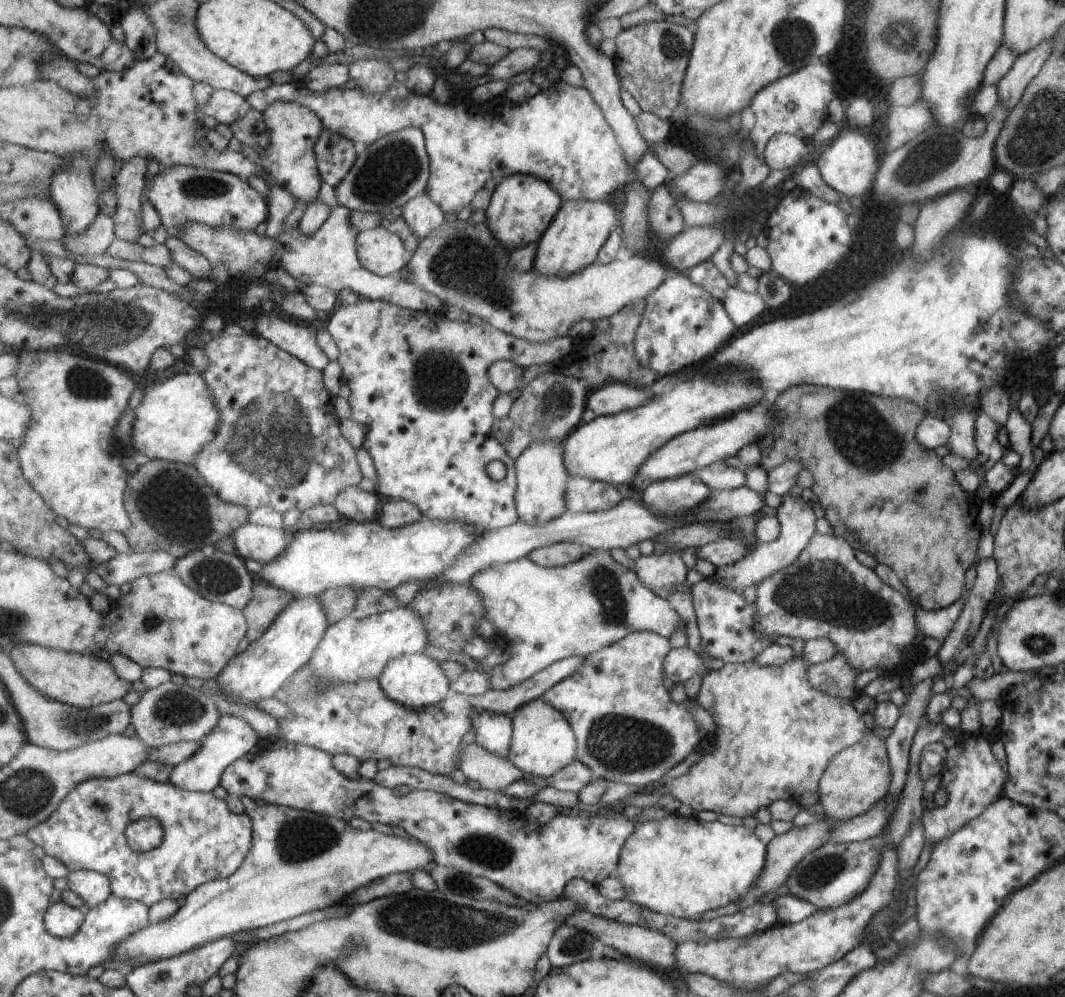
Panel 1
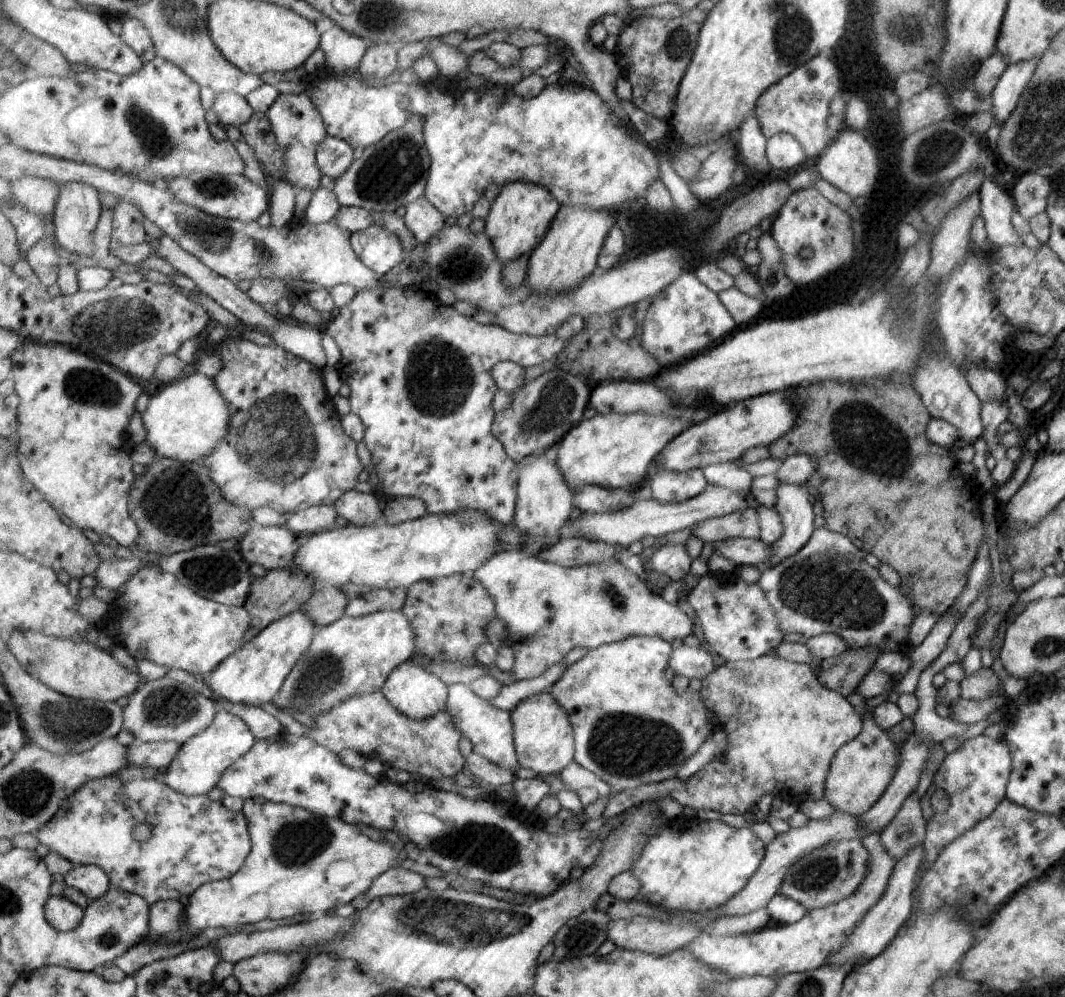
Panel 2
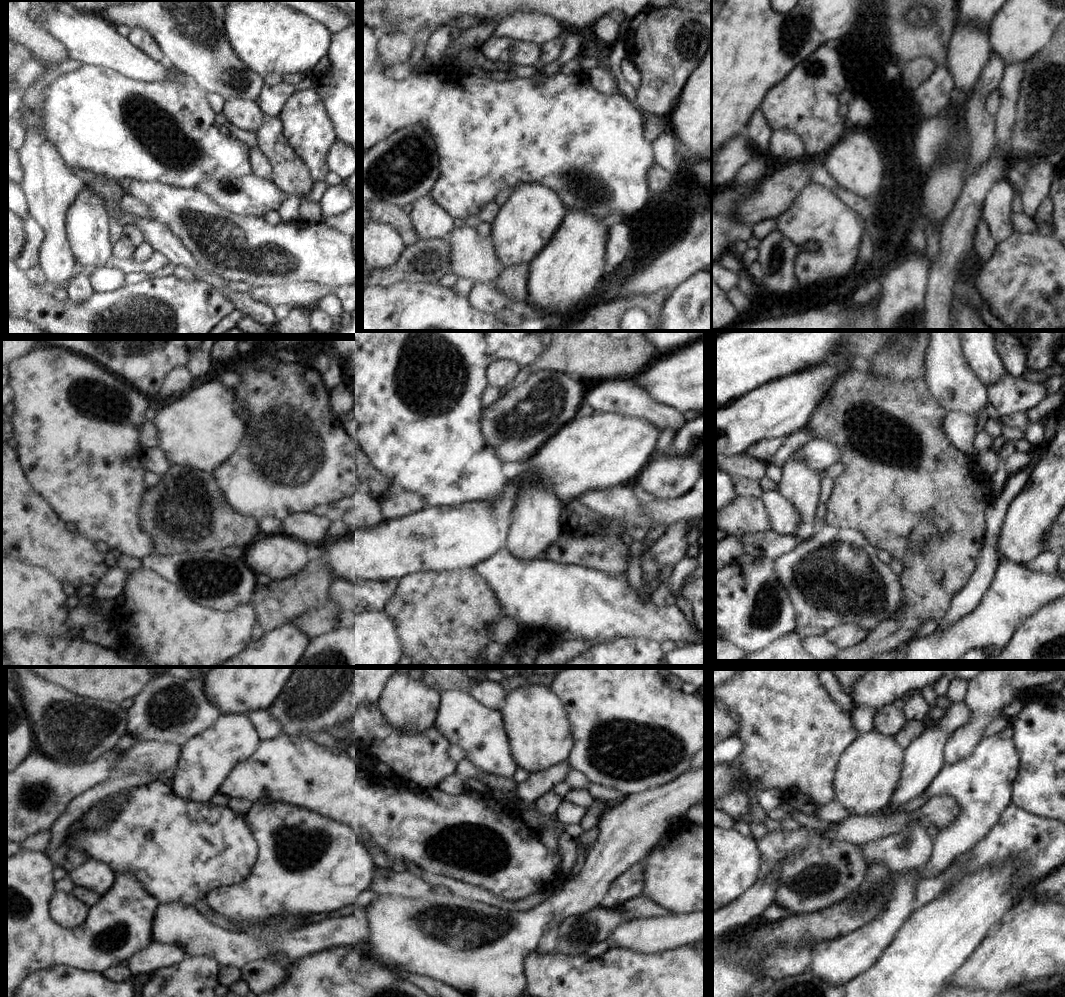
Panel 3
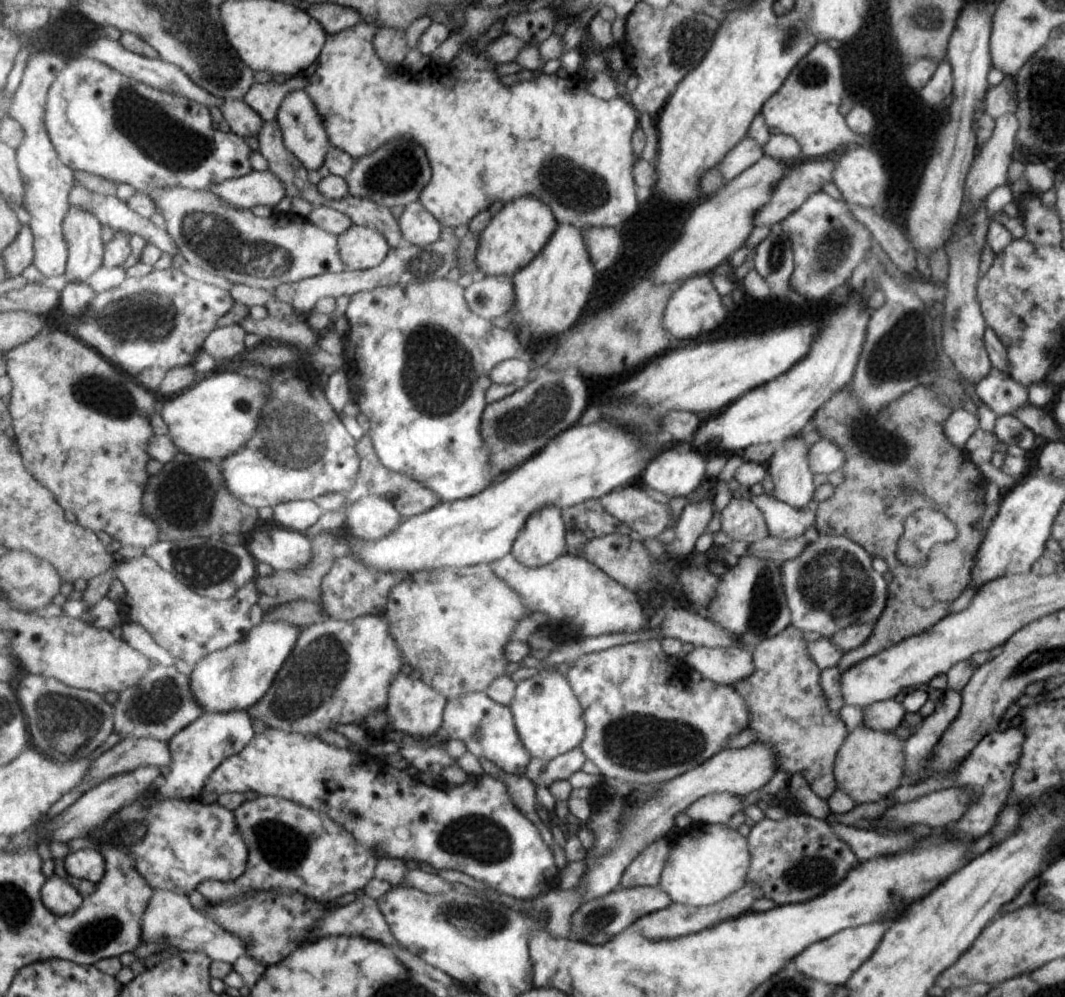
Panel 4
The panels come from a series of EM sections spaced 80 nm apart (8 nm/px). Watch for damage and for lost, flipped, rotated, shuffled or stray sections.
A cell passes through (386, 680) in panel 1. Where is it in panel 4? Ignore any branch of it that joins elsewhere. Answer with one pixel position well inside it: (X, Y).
(416, 709)

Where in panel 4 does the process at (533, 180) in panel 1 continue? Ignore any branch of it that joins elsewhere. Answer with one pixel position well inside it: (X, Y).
(517, 236)

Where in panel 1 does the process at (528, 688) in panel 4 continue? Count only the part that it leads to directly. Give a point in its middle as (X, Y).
(543, 744)

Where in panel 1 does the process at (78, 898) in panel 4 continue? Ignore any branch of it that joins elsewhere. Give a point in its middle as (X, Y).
(63, 921)

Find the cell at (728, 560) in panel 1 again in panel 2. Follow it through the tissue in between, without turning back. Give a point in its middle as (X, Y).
(752, 553)

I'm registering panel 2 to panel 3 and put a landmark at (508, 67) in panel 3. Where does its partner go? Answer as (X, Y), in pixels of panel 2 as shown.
(500, 71)

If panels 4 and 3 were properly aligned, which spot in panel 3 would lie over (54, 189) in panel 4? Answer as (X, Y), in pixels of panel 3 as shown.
(62, 190)

